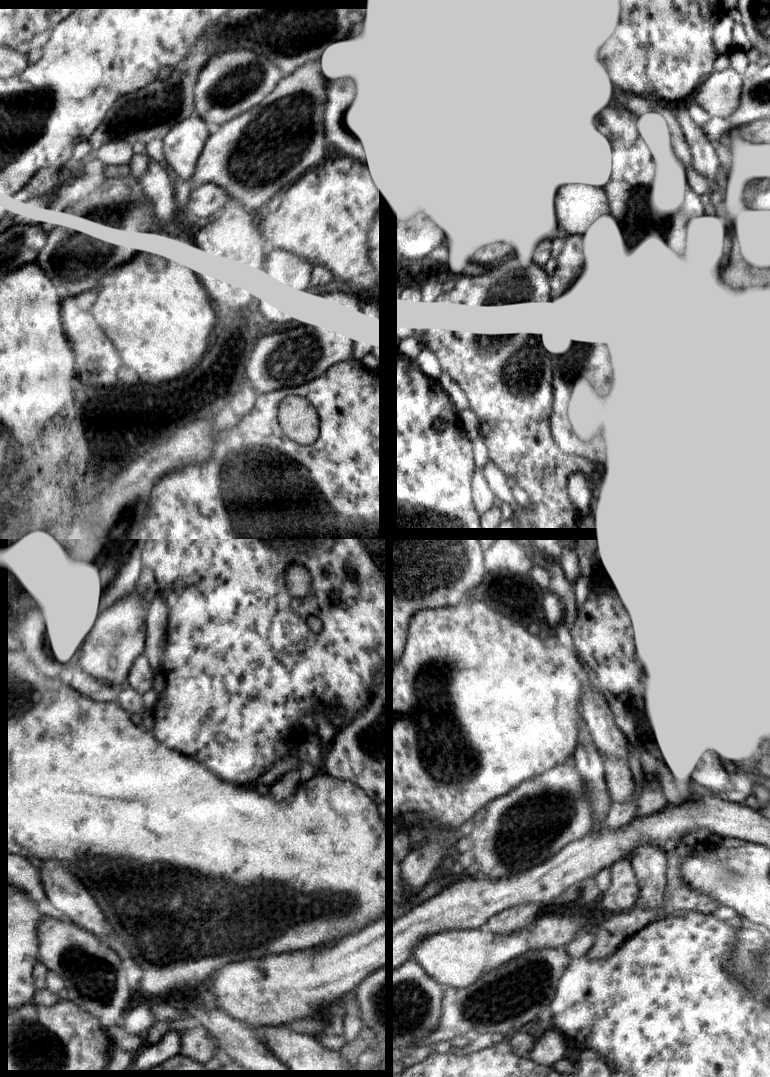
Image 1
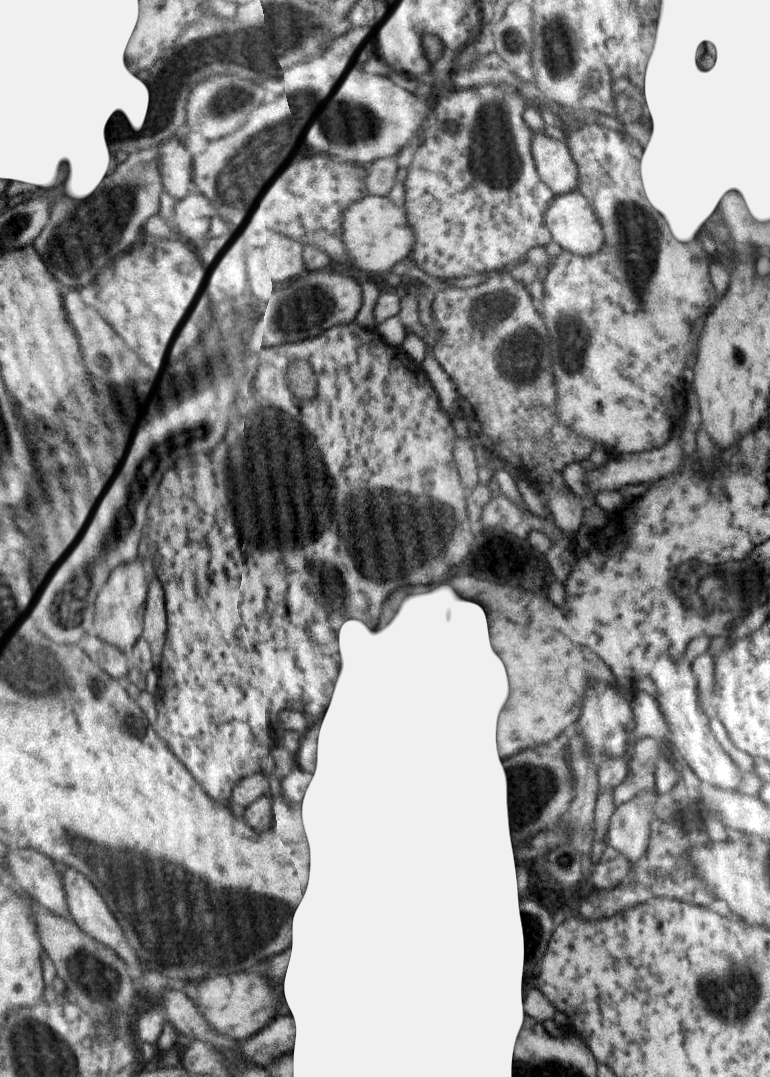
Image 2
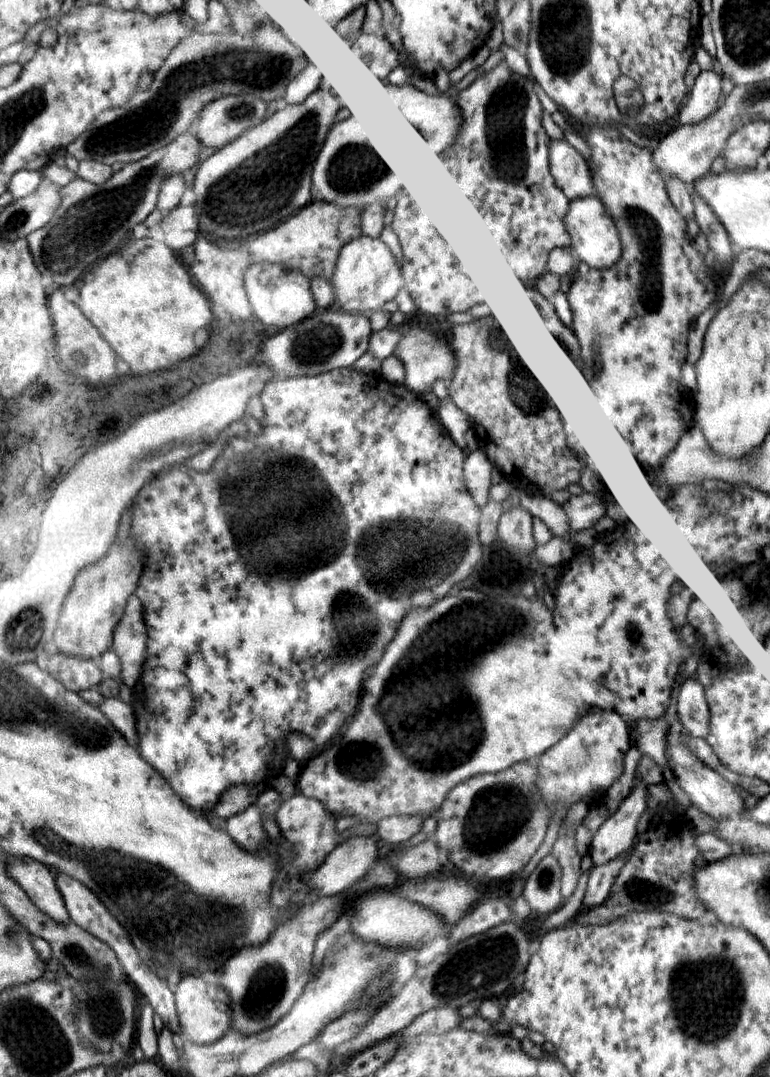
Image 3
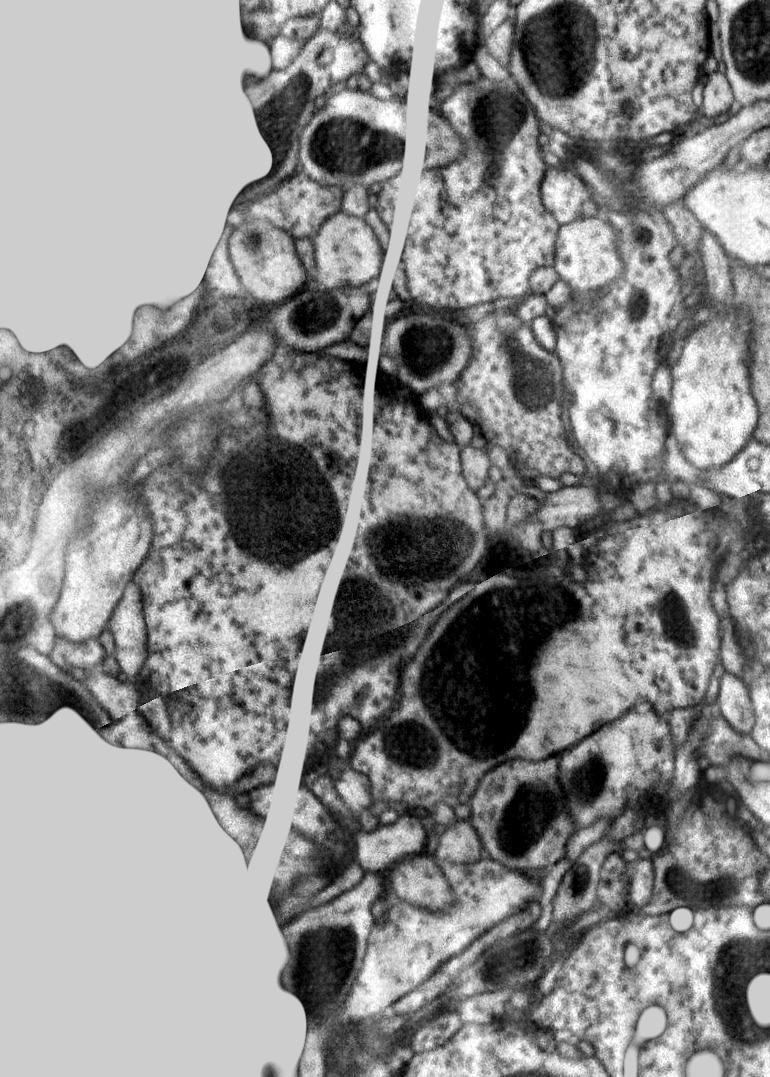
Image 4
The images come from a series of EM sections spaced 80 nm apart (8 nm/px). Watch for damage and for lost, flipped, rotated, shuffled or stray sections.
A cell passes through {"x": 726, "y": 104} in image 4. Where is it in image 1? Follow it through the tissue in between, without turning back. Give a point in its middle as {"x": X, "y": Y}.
{"x": 721, "y": 95}

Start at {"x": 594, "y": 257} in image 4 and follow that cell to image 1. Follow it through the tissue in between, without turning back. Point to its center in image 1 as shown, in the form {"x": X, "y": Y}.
{"x": 581, "y": 204}

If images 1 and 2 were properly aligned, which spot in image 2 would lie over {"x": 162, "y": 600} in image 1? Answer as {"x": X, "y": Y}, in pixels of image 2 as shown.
{"x": 156, "y": 589}

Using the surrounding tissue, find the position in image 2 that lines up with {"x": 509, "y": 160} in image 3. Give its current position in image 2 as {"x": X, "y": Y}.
{"x": 496, "y": 160}

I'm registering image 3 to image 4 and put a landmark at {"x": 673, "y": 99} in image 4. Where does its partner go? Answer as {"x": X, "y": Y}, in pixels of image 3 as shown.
{"x": 666, "y": 84}

